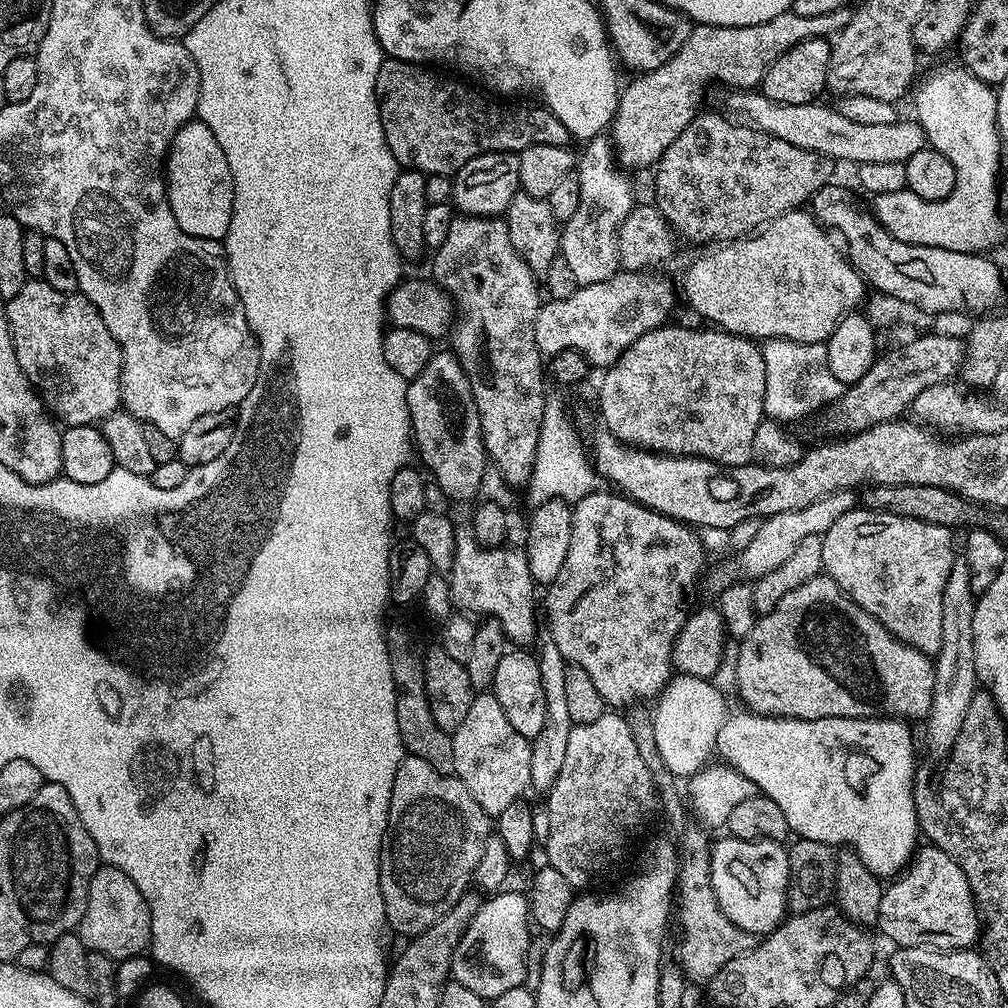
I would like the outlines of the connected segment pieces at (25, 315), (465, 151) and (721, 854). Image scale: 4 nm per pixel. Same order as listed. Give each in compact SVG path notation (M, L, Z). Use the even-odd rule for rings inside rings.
M42 278L28 279L18 294L6 301L6 307L18 366L22 366L26 378L44 401L44 407L61 425L70 428L83 424L99 425L110 414L121 411L122 350L114 334L106 330L106 322L102 322L96 307L83 294L54 290L54 286Z
M385 59L384 64L378 70L378 78L376 79L376 102L380 106L380 121L382 122L382 130L386 142L390 146L390 150L394 154L397 165L401 169L411 170L414 172L423 172L425 177L433 178L432 176L447 176L451 177L457 173L460 168L466 166L471 159L478 158L479 155L486 155L488 152L514 152L520 153L523 148L528 148L532 144L545 144L546 146L565 146L569 143L570 134L566 130L566 126L562 126L562 122L558 122L558 118L553 114L549 108L543 106L535 106L531 108L530 105L512 104L509 108L499 108L496 104L491 104L484 96L479 96L475 92L475 87L469 86L467 83L455 84L452 80L447 80L444 76L435 76L435 71L429 70L427 67L419 64L409 64L406 61L396 59Z
M725 835L723 839L713 843L710 858L710 882L714 886L718 906L722 906L722 914L726 914L726 918L730 918L736 928L747 932L767 934L774 931L788 912L788 848L778 840L739 840L730 835Z

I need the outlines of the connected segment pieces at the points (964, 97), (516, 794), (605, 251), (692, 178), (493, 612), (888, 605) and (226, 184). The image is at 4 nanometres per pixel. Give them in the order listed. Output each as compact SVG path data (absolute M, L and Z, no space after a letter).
M955 66L956 68L948 68L945 72L936 72L920 89L916 92L916 113L914 113L915 119L922 127L924 127L927 139L932 140L948 140L948 146L946 146L946 153L954 166L954 174L957 175L957 182L953 190L950 191L948 197L944 200L938 201L926 201L922 198L914 195L909 195L907 191L900 191L896 193L886 193L881 196L876 196L874 202L876 202L876 208L874 207L874 215L876 220L881 226L886 229L890 234L894 234L894 238L898 238L902 242L910 242L911 244L917 244L918 246L938 246L939 248L945 248L946 250L958 250L959 252L975 252L977 254L987 253L987 248L992 248L1000 240L1000 200L1002 200L1001 189L998 187L998 181L1001 179L1001 148L999 130L996 126L996 95L993 85L984 84L978 79L977 76L971 76L967 70L963 67Z
M491 691L473 695L472 705L466 713L462 726L451 733L454 746L454 774L474 794L474 802L482 806L489 817L494 818L510 802L521 799L529 791L530 750L531 743L514 726L510 726L510 718L506 718L506 710L502 710L498 698Z
M598 135L583 145L575 171L582 186L582 199L570 222L562 225L559 255L570 266L577 285L606 282L621 267L618 238L622 222L632 213L632 180L621 169L611 141Z
M701 111L670 142L670 146L662 154L655 165L656 197L654 203L668 220L673 233L677 237L685 236L688 240L712 240L708 242L727 242L739 240L769 224L780 216L789 215L799 204L807 205L812 195L824 184L833 179L833 161L813 152L804 156L804 150L784 152L784 148L776 148L772 152L772 135L764 132L764 140L760 140L760 129L744 122L731 124L727 115L719 116L716 112Z
M457 527L456 553L447 581L453 605L457 609L468 614L481 612L481 617L499 622L513 645L528 646L536 636L537 589L524 551L519 547L508 547L483 548L467 527Z
M857 506L842 514L842 518L824 532L823 571L854 603L862 606L866 614L882 622L895 640L909 644L932 658L942 646L942 594L946 590L952 564L958 558L957 553L952 553L952 536L949 529L937 524Z
M198 118L183 124L168 145L166 157L166 191L170 210L178 218L178 226L191 236L223 241L230 230L230 218L234 210L234 182L230 166L226 166L226 154L214 138L214 130Z

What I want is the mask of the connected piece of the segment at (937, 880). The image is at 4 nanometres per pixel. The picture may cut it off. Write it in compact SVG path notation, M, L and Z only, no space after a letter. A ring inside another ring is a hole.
M935 846L922 848L913 855L903 873L883 889L877 918L878 928L893 940L893 945L901 948L938 948L941 952L971 949L975 945L972 943L975 940L977 943L981 935L982 917L976 907L976 897L970 890L970 882L962 866L958 866L950 854Z

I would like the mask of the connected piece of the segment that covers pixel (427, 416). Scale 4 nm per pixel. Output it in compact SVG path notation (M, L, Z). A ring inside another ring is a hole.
M428 364L422 374L410 381L408 391L412 394L412 402L408 405L414 433L414 448L418 453L419 463L430 473L431 479L446 493L449 501L477 499L476 491L484 480L484 431L480 428L480 415L474 400L468 400L472 386L467 372L456 372L452 364Z

